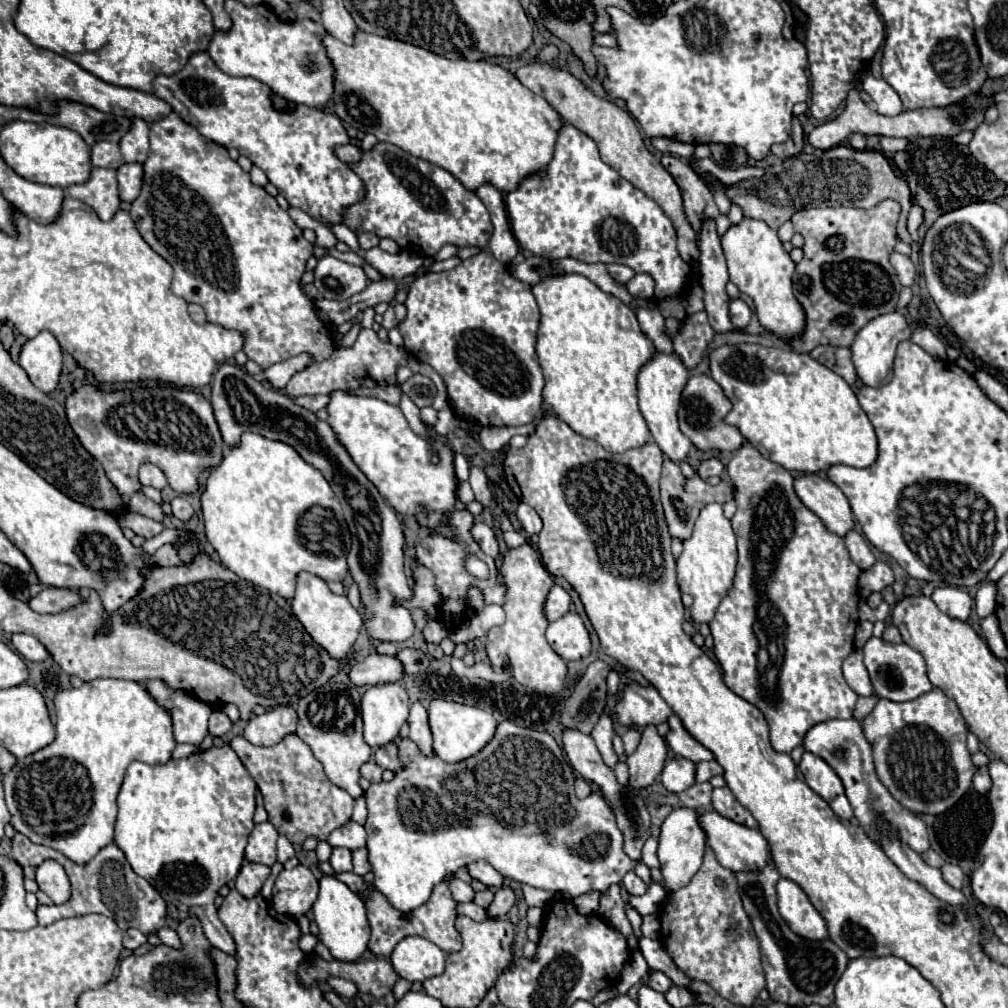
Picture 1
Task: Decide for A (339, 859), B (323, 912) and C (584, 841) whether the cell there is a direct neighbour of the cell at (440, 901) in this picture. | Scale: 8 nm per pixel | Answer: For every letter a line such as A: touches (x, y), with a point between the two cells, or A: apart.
A: touches (337, 871)
B: touches (369, 930)
C: touches (413, 908)

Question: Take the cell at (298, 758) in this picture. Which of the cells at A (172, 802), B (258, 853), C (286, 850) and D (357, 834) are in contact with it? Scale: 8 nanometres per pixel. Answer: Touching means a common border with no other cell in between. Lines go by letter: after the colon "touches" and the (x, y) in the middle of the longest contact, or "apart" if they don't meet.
A: touches (244, 765)
B: touches (274, 827)
C: touches (287, 838)
D: touches (338, 826)

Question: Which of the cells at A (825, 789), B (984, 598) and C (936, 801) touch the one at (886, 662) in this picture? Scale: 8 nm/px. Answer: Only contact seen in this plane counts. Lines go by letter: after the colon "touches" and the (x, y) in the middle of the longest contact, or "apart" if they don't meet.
A: apart
B: apart
C: touches (907, 700)

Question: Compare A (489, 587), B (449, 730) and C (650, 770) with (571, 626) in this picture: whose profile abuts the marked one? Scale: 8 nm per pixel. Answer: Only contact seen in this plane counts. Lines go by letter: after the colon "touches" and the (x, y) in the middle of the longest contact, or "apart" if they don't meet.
A: apart
B: apart
C: apart

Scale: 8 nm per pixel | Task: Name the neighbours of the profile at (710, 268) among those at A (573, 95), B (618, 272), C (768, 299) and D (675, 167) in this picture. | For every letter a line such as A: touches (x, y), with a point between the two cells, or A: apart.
A: touches (698, 247)
B: apart
C: touches (726, 258)
D: touches (701, 222)

